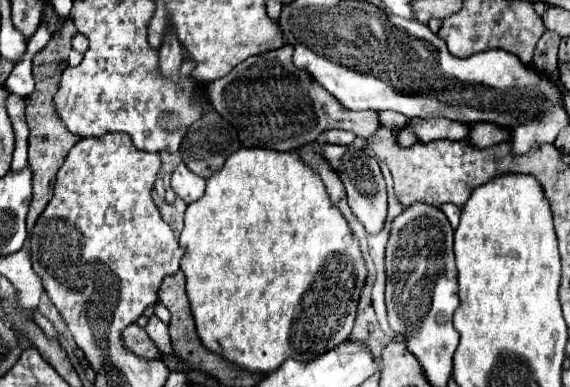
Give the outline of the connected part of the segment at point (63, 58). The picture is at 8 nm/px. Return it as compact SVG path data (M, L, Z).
M67 19L63 29L59 33L55 33L51 37L51 41L43 47L43 51L39 51L33 59L35 89L33 89L31 95L25 97L25 119L27 119L29 131L31 131L31 135L29 135L29 167L33 171L33 199L31 199L29 213L27 213L27 233L29 233L29 237L33 233L33 225L35 225L37 217L43 213L43 209L47 207L47 203L53 197L55 173L59 171L69 149L79 139L77 135L65 131L65 125L61 123L61 119L57 119L57 111L53 107L53 95L57 91L61 71L67 67L67 57L71 53L71 35L73 33L77 33L77 29L73 27L73 21Z

